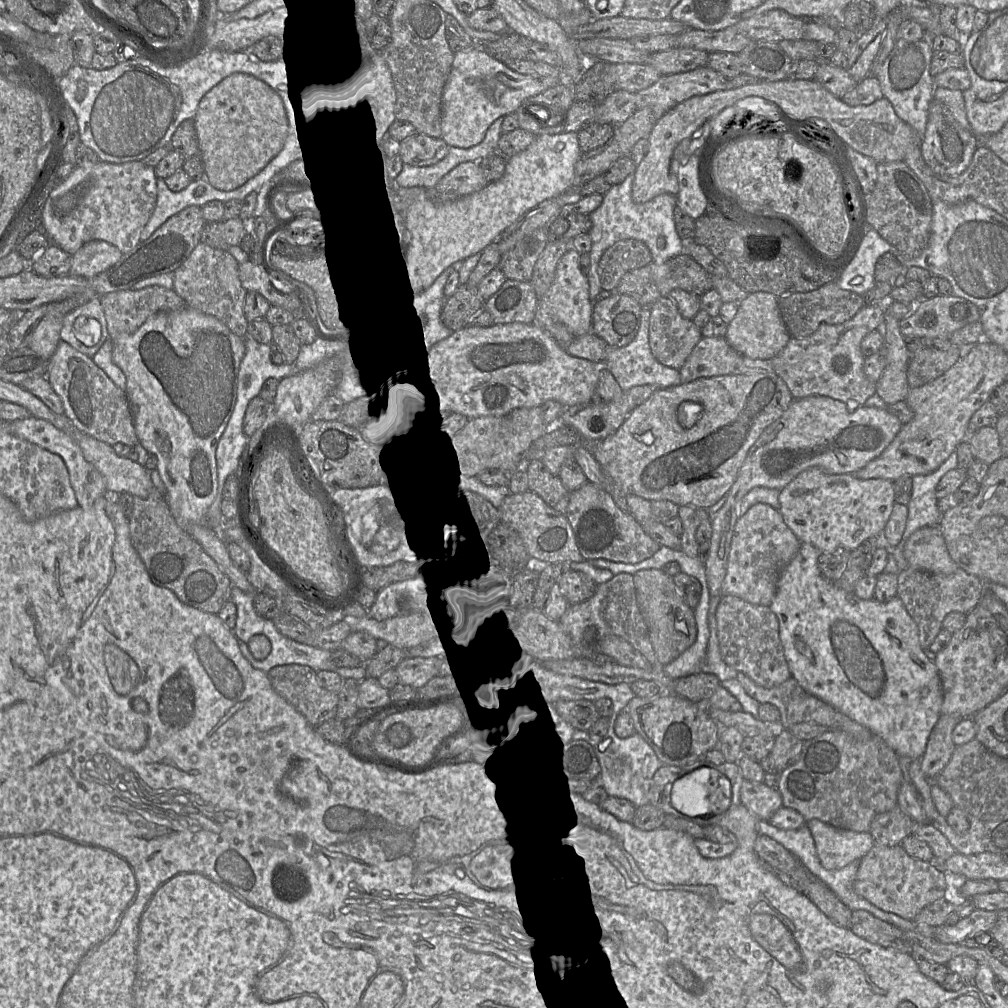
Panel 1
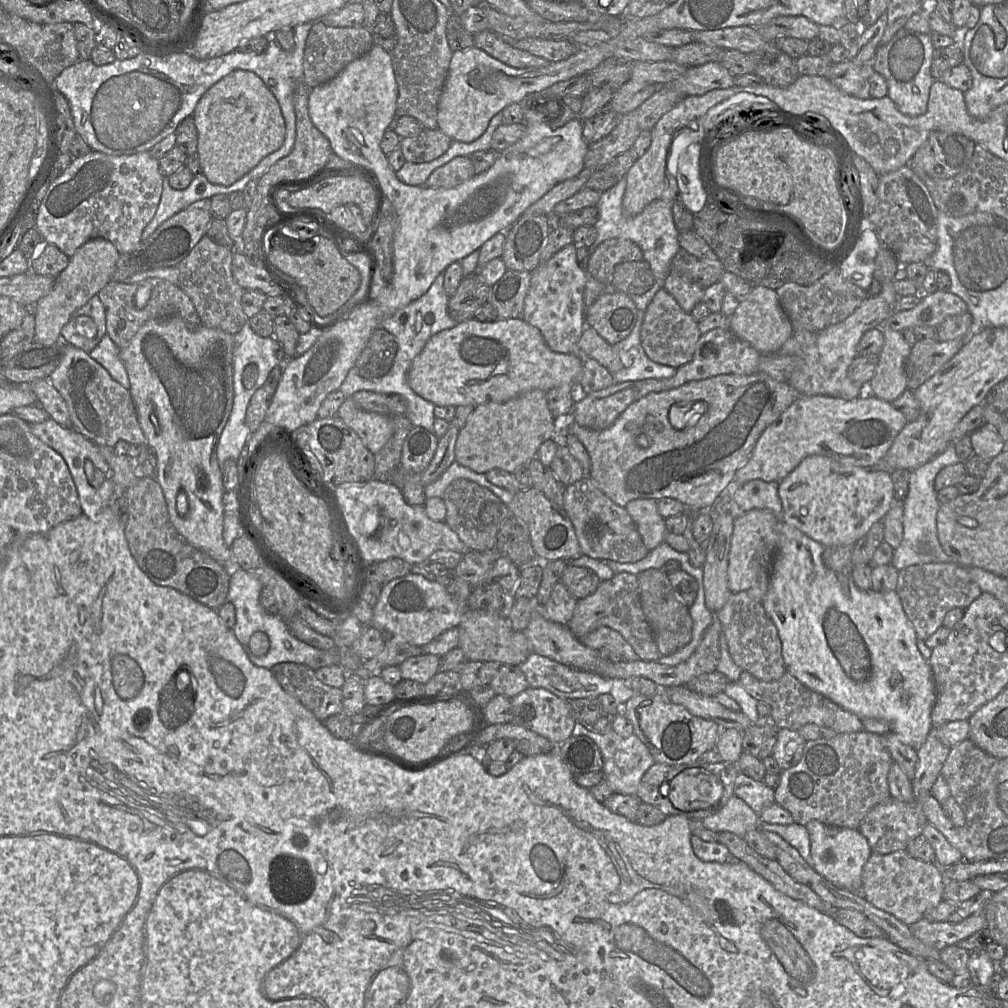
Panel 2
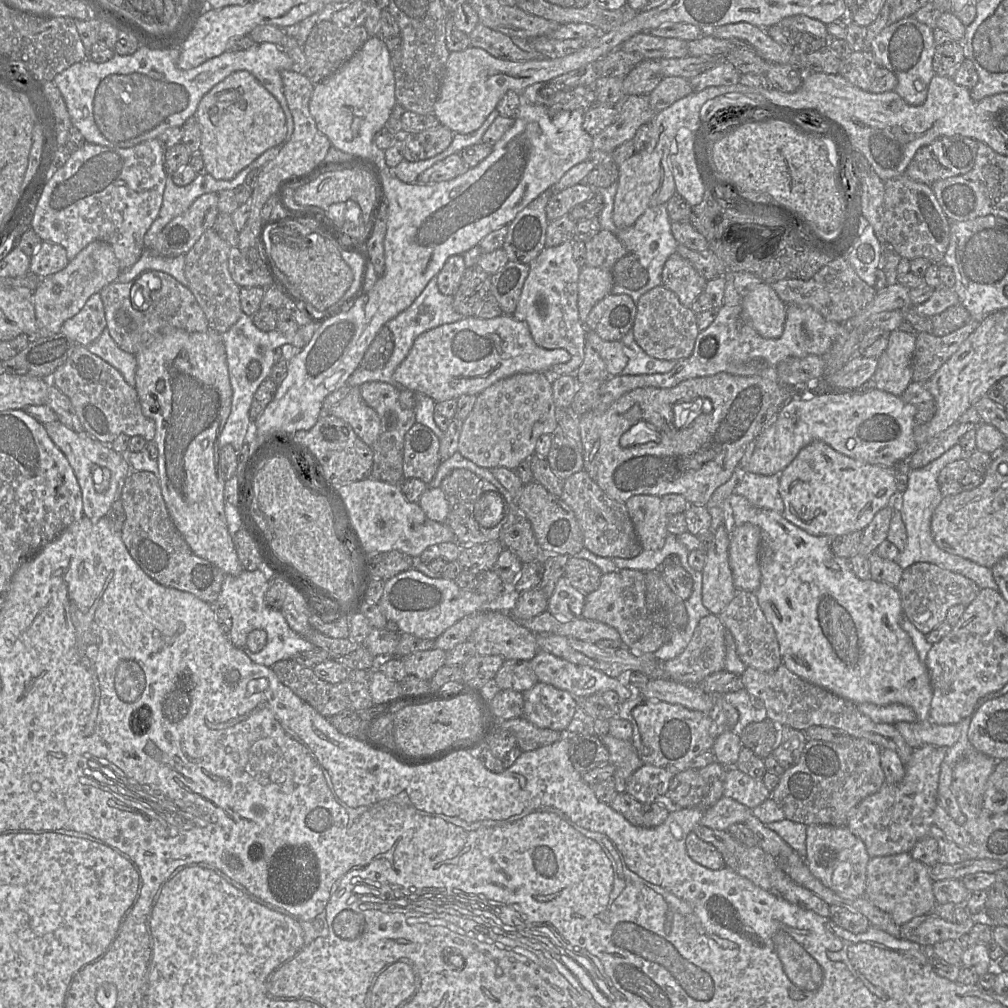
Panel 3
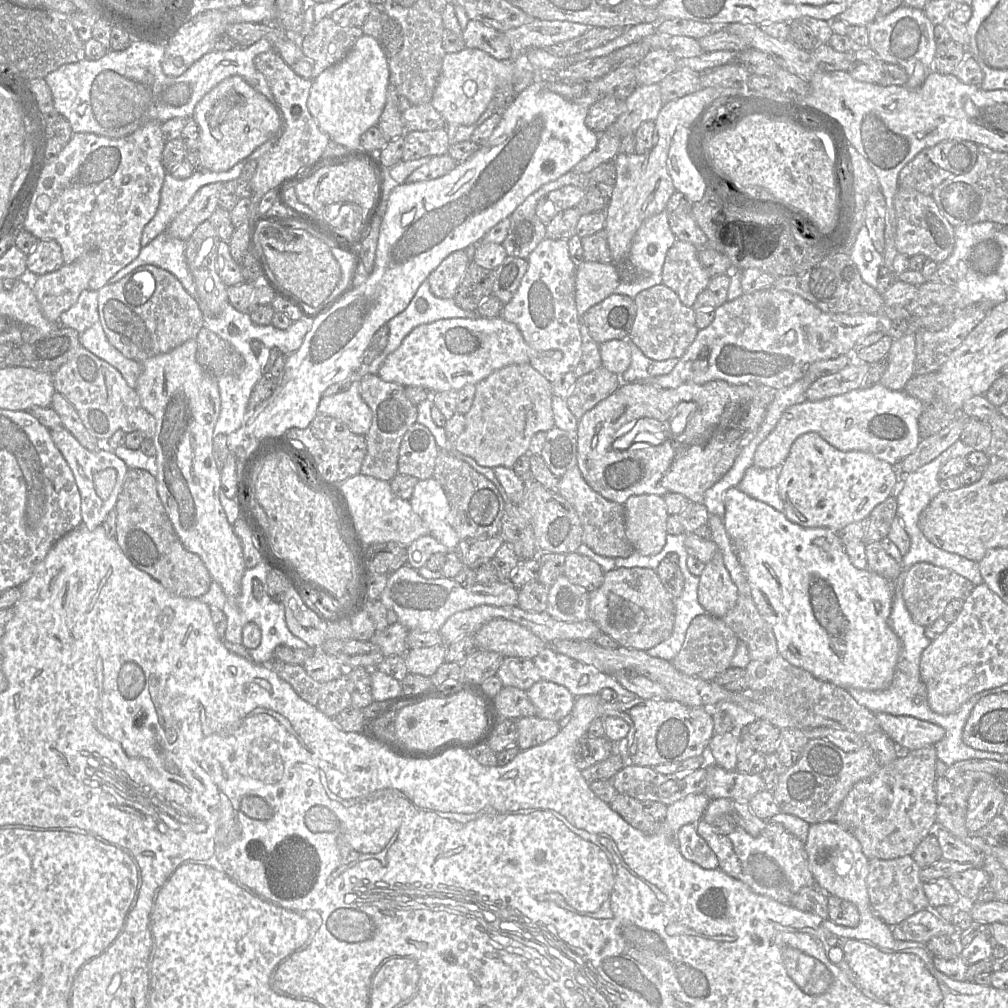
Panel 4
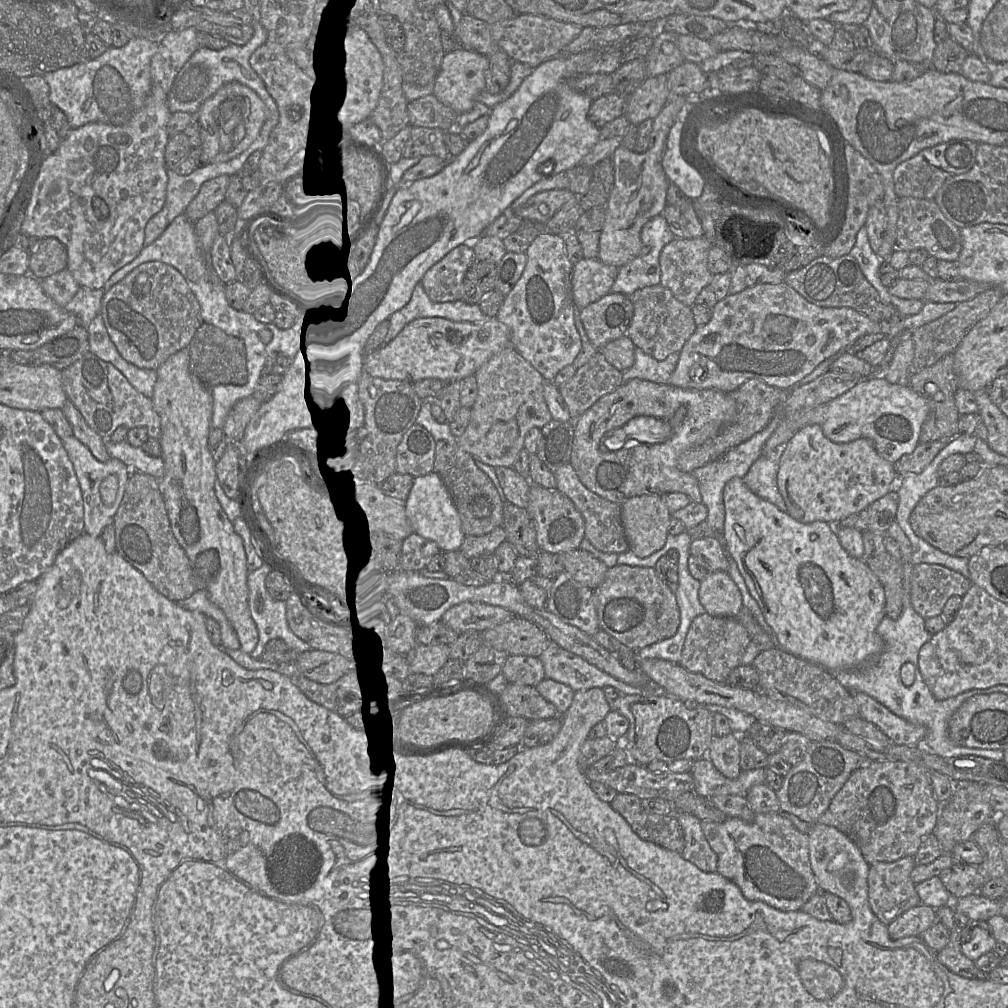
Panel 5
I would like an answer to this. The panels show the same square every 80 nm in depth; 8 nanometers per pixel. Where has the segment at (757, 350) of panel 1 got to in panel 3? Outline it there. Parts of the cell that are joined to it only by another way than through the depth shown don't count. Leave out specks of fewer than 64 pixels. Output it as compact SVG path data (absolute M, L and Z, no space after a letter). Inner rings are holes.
M761 282L741 299L742 317L763 338L779 338L784 331L786 304L771 285Z

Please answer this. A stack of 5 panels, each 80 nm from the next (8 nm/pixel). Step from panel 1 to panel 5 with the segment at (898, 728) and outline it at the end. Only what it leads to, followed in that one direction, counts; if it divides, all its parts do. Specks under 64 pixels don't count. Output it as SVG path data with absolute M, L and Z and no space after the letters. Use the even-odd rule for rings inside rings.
M738 477L725 484L723 503L723 545L736 562L781 650L826 670L855 668L881 653L884 643L876 629L885 616L884 588L863 559L856 559L845 551L832 524L799 522L786 511L755 495Z

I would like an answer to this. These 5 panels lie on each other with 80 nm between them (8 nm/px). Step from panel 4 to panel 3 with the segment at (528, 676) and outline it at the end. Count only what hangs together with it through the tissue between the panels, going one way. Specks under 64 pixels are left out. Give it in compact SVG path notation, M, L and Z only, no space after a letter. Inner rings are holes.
M505 660L494 680L501 690L525 692L531 689L538 679L526 660Z

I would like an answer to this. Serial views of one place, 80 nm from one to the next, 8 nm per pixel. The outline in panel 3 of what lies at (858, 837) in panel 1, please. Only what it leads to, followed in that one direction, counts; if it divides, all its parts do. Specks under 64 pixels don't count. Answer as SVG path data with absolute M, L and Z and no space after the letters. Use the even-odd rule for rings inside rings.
M807 826L805 862L825 886L847 898L865 897L866 869L870 857L864 843L846 826Z

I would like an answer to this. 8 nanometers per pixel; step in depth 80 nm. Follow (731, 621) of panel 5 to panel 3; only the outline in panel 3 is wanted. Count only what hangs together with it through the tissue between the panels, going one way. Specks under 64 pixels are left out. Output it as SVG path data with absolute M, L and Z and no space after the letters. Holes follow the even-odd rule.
M712 613L700 619L684 651L672 660L662 662L663 677L688 686L697 686L707 676L724 670L726 647L725 627Z

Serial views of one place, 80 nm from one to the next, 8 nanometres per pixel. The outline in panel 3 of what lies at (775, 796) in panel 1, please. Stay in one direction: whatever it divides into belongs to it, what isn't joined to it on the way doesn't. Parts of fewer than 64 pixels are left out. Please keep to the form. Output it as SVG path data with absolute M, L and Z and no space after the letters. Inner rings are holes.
M736 767L726 768L723 781L723 796L754 809L771 797L761 779L753 778Z

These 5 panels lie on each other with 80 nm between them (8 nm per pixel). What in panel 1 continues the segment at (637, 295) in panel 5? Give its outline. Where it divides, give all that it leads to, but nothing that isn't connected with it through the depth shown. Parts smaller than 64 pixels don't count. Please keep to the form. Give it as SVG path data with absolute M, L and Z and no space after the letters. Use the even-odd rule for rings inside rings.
M670 296L652 305L649 344L652 355L662 365L681 369L701 338L701 329L680 314Z

